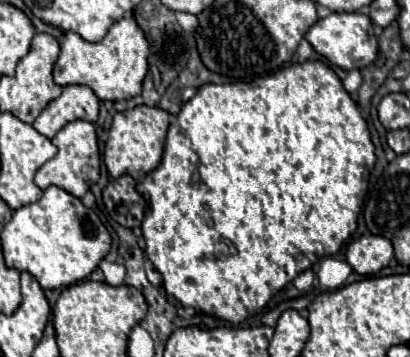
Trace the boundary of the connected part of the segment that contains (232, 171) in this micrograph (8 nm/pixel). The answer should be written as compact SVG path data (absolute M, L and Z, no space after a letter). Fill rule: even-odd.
M305 61L283 67L269 77L259 77L251 83L227 83L227 85L203 85L197 95L187 101L175 121L169 125L165 153L157 169L153 169L139 185L137 191L147 199L147 211L141 223L145 253L153 263L155 271L163 277L163 289L169 299L181 303L183 307L193 307L217 321L227 321L239 325L249 317L257 315L271 297L289 285L299 273L311 269L313 263L327 255L335 255L357 229L357 215L361 211L363 195L367 191L367 171L375 165L375 147L367 123L359 115L357 103L343 89L339 77L323 61Z

